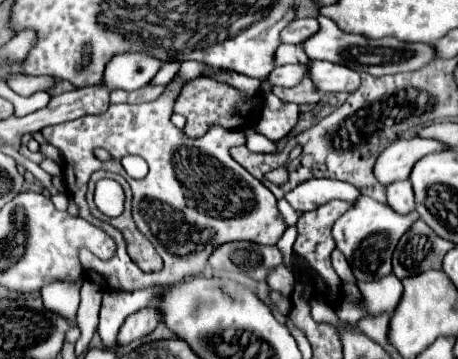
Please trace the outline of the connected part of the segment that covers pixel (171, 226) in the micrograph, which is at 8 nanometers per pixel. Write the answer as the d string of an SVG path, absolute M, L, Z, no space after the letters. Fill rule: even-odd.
M182 62L176 76L164 88L164 92L146 104L110 104L104 114L96 116L82 116L78 120L62 122L56 126L46 126L42 136L56 146L66 164L62 174L68 184L68 192L74 196L80 212L86 214L86 184L96 170L108 170L122 174L134 192L134 222L138 230L148 236L154 244L158 254L164 260L164 268L156 274L146 272L124 272L124 254L114 254L112 260L100 260L88 250L80 250L80 262L86 276L102 288L112 290L140 290L152 284L174 284L184 282L194 276L200 276L208 256L224 242L232 240L250 240L260 244L276 244L282 234L286 232L288 224L278 212L274 194L258 182L246 168L242 168L234 158L230 158L230 148L244 144L242 132L208 132L208 136L200 140L192 140L184 134L184 130L172 126L170 116L173 114L174 102L186 86L186 82L208 76L218 82L224 82L232 88L244 93L246 97L253 97L260 91L260 80L252 80L248 76L214 70L200 62ZM96 148L108 150L112 156L108 162L102 162L94 156ZM128 154L142 156L148 162L148 174L142 180L134 180L126 174L120 160ZM176 174L190 174L190 200L192 210L188 206L188 198L184 186L176 178ZM198 190L206 190L206 208L212 206L212 216L208 212L198 210Z

